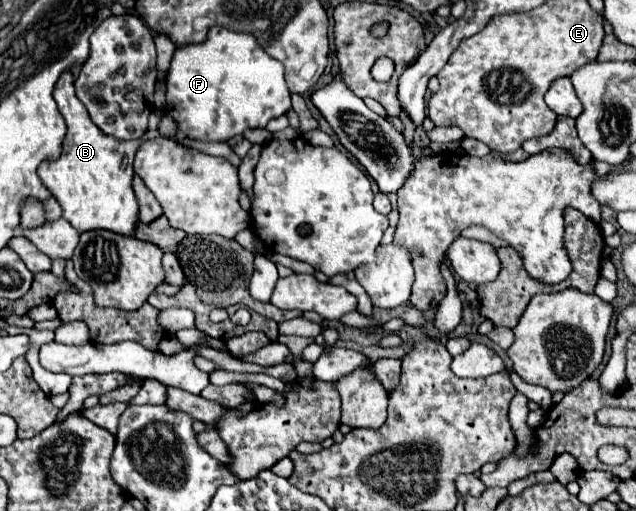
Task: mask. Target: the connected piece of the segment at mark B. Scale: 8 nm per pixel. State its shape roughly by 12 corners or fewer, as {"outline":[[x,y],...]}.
{"outline":[[61,73],[67,123],[43,185],[77,231],[133,235],[133,155],[101,133]]}

